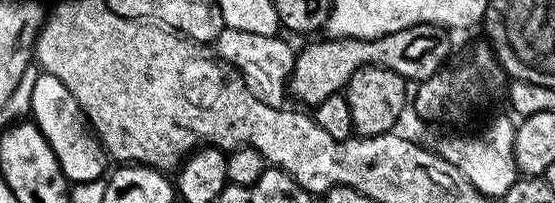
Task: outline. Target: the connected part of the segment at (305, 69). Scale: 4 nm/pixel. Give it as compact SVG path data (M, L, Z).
M415 25L378 39L359 41L353 37L323 39L308 45L296 53L292 76L288 79L291 96L296 96L304 107L315 107L322 99L341 92L348 84L350 75L363 65L386 67L409 82L419 83L441 72L444 60L448 57L449 30L443 25Z

